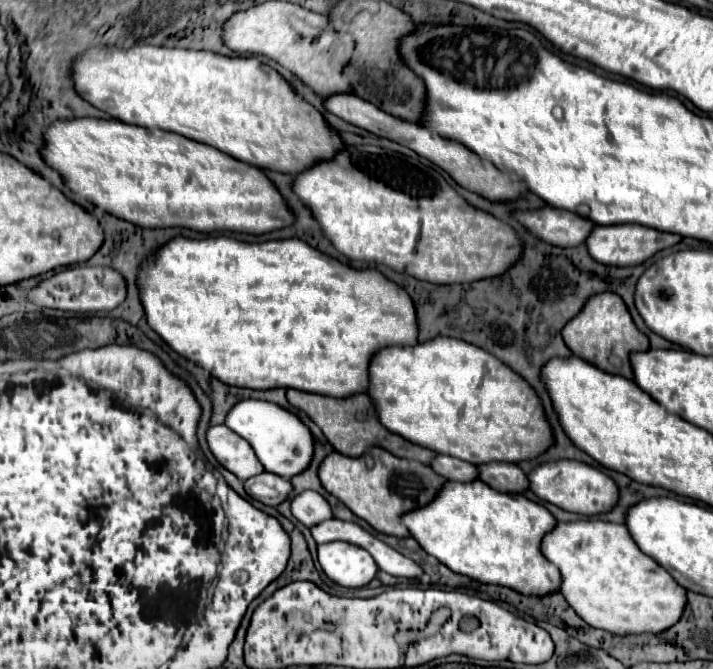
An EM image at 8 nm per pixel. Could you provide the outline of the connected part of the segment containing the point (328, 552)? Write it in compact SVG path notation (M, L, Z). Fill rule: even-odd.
M346 542L318 546L318 562L330 580L346 588L362 588L370 584L378 572L374 558L366 550Z

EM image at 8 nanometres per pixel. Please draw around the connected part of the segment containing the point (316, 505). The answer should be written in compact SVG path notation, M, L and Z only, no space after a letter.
M306 490L292 498L292 514L308 528L334 518L330 504L318 492L312 490Z

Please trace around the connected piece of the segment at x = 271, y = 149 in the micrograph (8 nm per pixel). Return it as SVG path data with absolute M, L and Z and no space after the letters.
M144 44L130 50L94 48L94 52L82 56L74 68L78 68L78 76L74 76L74 80L78 80L78 92L112 118L134 126L176 132L264 170L300 174L322 160L332 160L336 152L346 146L340 134L294 90L288 80L284 80L274 68L268 72L256 58L228 58L214 52Z

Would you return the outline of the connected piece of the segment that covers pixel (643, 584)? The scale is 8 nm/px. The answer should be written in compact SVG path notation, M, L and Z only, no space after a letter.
M596 518L568 524L558 522L558 526L550 534L546 534L542 542L542 552L562 572L560 592L566 596L566 600L578 612L578 616L582 616L586 624L590 624L592 628L600 628L618 636L664 632L664 628L670 628L680 620L686 608L686 588L680 586L670 576L670 572L666 572L660 564L656 564L638 548L626 526L602 522Z

